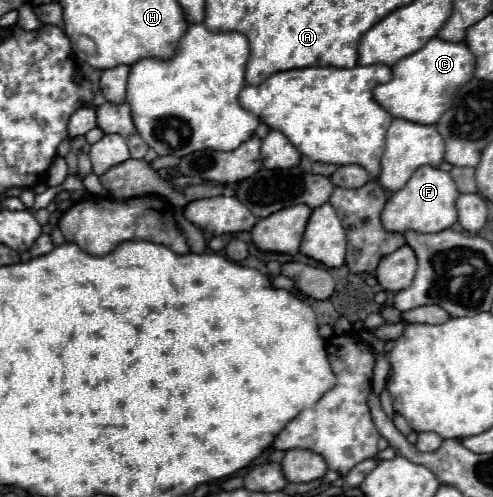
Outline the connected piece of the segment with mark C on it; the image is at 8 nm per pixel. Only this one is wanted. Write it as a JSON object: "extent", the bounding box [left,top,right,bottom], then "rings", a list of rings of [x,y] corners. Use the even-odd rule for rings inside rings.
{"extent":[374,37,476,125],"rings":[[[440,37],[430,39],[420,51],[400,59],[392,71],[392,81],[374,89],[374,99],[392,115],[422,125],[434,125],[446,109],[450,109],[458,89],[466,85],[474,75],[476,59],[466,43],[452,43]]]}

